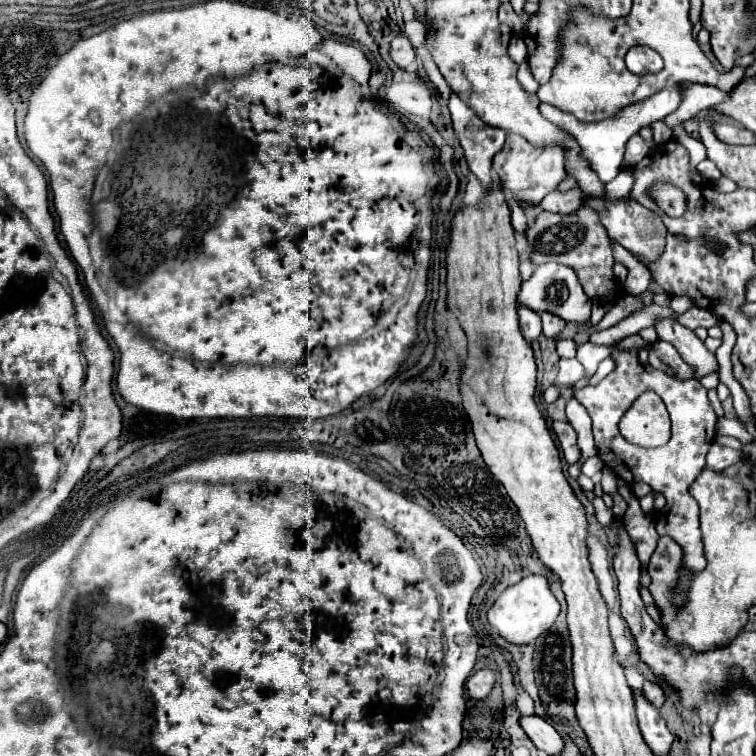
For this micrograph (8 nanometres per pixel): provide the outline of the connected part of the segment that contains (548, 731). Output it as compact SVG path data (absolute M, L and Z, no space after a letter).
M530 715L530 717L522 717L520 719L520 725L524 729L524 733L530 737L530 741L544 753L548 755L554 755L554 753L560 753L564 743L562 743L562 737L558 735L558 731L548 723L544 721L542 717L538 715Z

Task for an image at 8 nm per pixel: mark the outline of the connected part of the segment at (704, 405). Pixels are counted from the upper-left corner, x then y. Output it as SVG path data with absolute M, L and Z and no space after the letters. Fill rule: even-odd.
M646 347L614 351L612 357L614 361L618 361L618 369L614 369L614 373L604 377L598 385L586 385L580 391L574 391L574 397L588 409L588 415L592 417L592 433L594 433L598 457L604 461L604 465L608 465L626 483L644 481L654 491L666 497L666 507L662 509L656 521L656 531L658 535L672 537L684 551L678 583L674 585L672 591L672 605L680 611L686 607L686 589L690 587L692 577L702 569L706 569L706 557L704 557L702 533L698 521L698 505L694 497L688 493L688 487L706 467L706 453L716 437L714 427L718 417L700 381L676 379L658 369L644 367L642 363L646 363ZM646 391L654 391L656 395L662 397L672 419L670 441L664 447L656 447L656 449L636 447L628 443L618 431L618 421L630 409L634 399Z

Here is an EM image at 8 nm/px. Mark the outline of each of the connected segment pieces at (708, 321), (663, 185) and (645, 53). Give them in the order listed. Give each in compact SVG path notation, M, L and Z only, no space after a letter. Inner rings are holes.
M690 307L684 315L678 317L678 321L682 325L686 325L690 330L695 330L696 327L710 329L712 325L718 325L718 321L716 321L716 317L712 313L708 313L708 311L703 309L696 309L696 307Z
M656 181L650 185L652 189L648 193L652 193L652 201L660 207L660 211L668 217L682 217L688 209L686 203L686 193L676 187L670 181Z
M632 47L626 55L626 67L636 75L658 73L662 69L662 57L650 47Z

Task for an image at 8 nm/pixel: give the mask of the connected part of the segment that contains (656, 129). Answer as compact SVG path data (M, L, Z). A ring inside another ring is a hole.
M657 121L649 125L653 130L653 140L656 145L665 143L673 137L673 132L663 121Z

